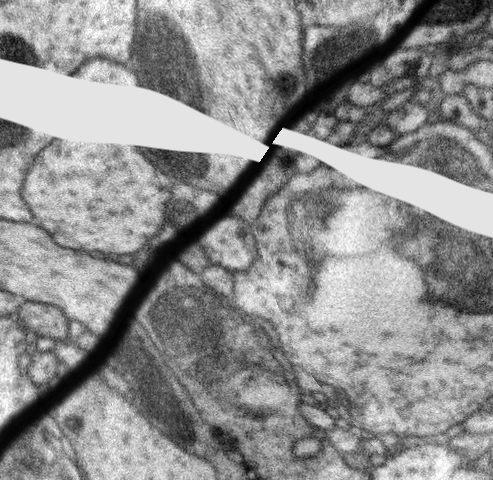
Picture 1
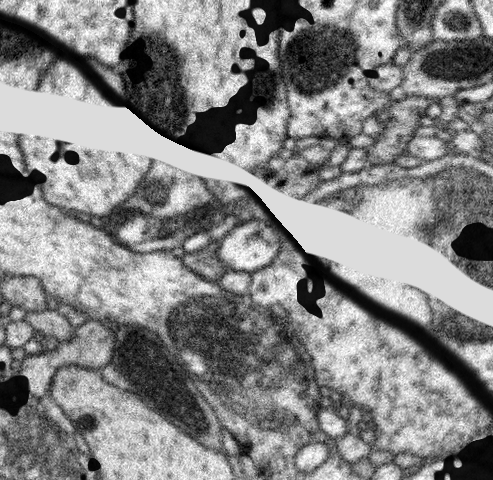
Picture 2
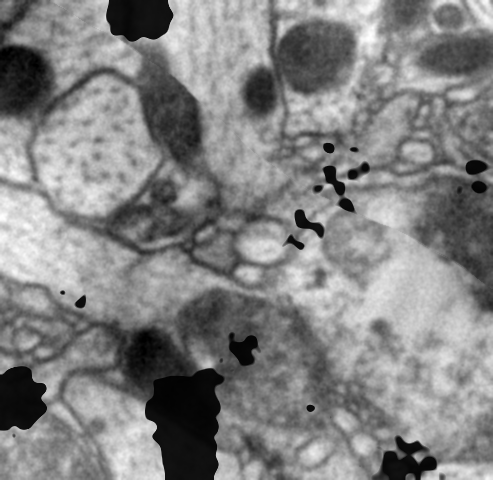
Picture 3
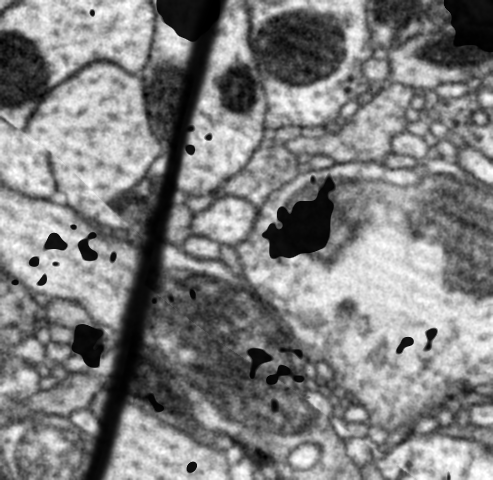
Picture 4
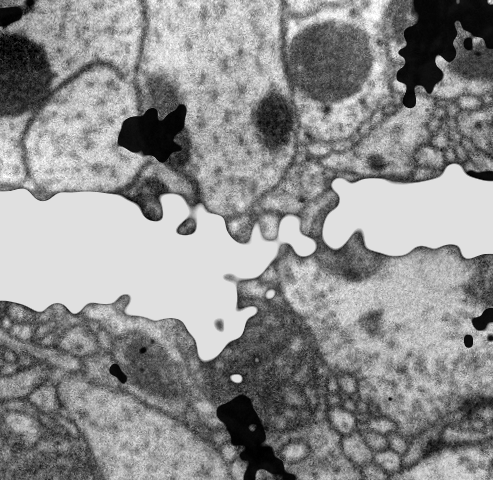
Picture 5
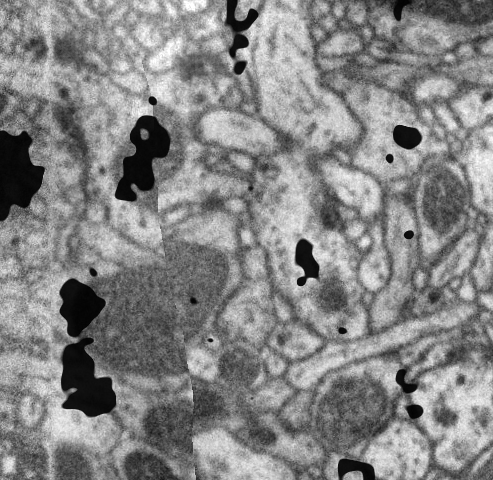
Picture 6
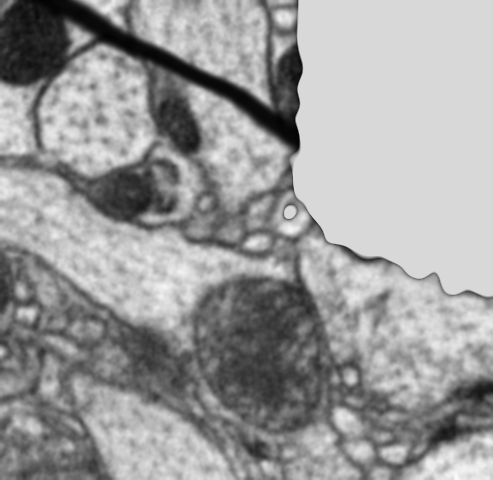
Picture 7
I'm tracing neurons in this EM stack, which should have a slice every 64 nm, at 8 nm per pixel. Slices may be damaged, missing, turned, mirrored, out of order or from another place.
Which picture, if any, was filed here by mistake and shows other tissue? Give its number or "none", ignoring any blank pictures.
6

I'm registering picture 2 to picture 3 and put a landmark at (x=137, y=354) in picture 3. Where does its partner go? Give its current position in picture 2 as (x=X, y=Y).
(x=129, y=352)

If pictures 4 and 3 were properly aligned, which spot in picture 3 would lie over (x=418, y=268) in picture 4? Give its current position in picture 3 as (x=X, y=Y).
(x=449, y=287)

